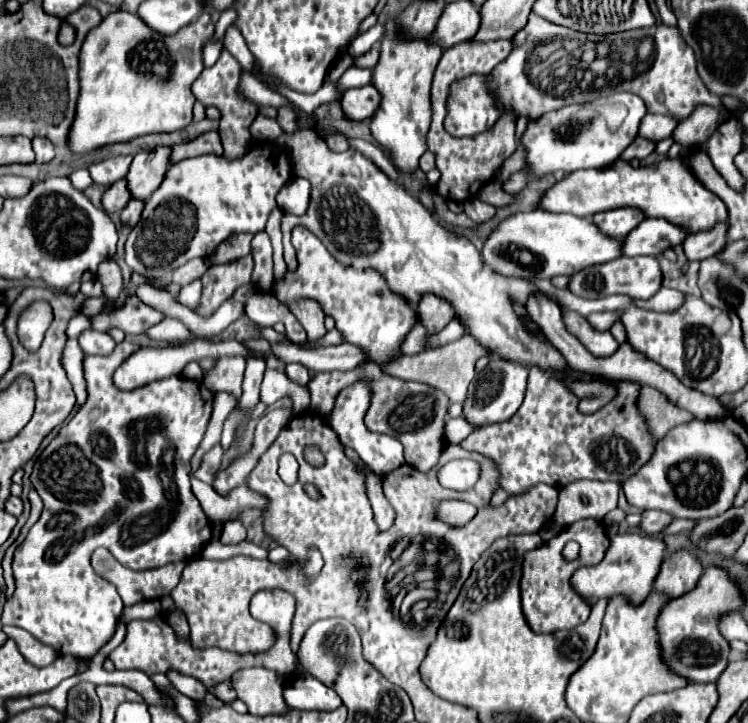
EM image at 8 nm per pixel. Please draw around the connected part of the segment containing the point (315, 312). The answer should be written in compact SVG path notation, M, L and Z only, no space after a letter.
M312 300L294 302L288 308L298 318L298 322L304 326L304 330L308 334L308 342L316 342L316 340L320 340L326 334L326 328L324 328L324 312L320 308L316 308Z

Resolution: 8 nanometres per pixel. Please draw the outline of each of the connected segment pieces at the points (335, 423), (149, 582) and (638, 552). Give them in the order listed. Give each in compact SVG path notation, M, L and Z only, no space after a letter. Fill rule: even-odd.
M356 382L352 386L348 386L346 390L342 390L336 398L336 408L332 412L330 418L326 418L326 422L336 430L336 434L340 436L340 440L356 450L356 454L368 464L368 468L378 474L378 476L386 476L390 474L392 470L396 470L398 466L404 464L404 454L402 454L402 446L400 446L400 441L397 438L383 435L374 434L366 428L364 424L364 414L368 410L368 388L362 384L362 382Z
M98 548L92 554L92 566L96 570L96 574L100 574L102 578L106 578L108 582L112 582L124 602L124 606L132 606L134 602L142 602L142 600L154 600L170 596L170 592L176 588L179 583L181 573L185 566L192 560L198 559L201 554L196 557L185 558L177 563L169 563L156 569L144 570L144 572L134 572L130 568L124 568L120 562L114 560L114 556L106 550L106 548Z
M636 532L616 534L612 538L612 544L604 560L590 568L578 568L578 572L574 572L572 576L572 586L576 588L576 592L582 594L584 600L592 604L600 598L612 598L614 594L624 594L628 596L630 602L640 604L652 592L664 554L666 554L666 544L660 538L650 538Z

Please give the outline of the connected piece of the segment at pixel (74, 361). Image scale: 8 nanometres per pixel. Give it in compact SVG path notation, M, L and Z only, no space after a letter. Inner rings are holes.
M68 340L68 346L64 350L64 370L74 386L78 404L82 406L86 400L86 380L84 380L84 352L78 340Z

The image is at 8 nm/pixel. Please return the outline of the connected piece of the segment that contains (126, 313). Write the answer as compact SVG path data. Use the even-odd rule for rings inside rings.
M132 296L126 300L126 304L120 310L96 316L92 320L92 328L100 332L108 332L110 328L120 328L126 334L142 334L152 324L158 324L160 318L166 318L166 314Z

